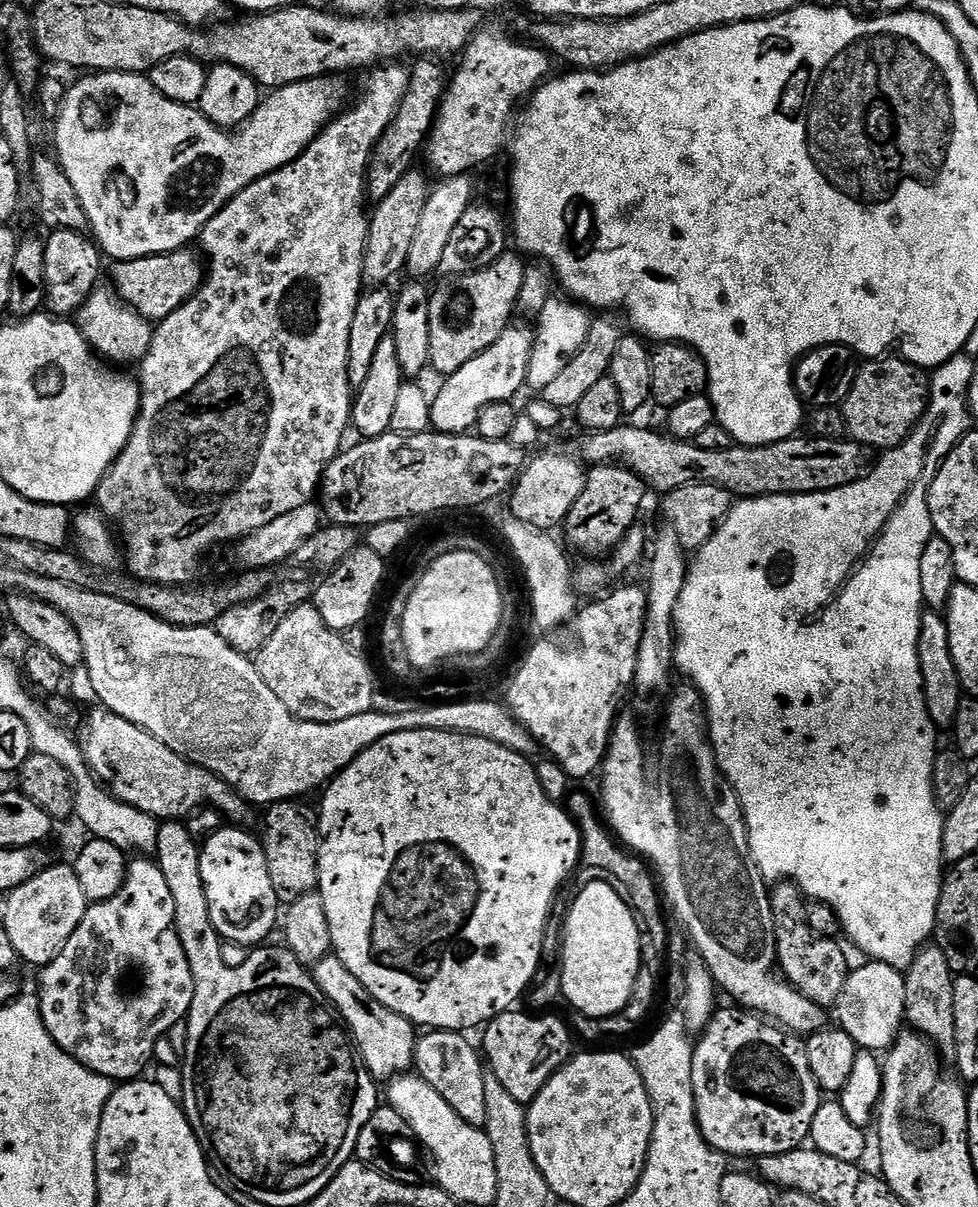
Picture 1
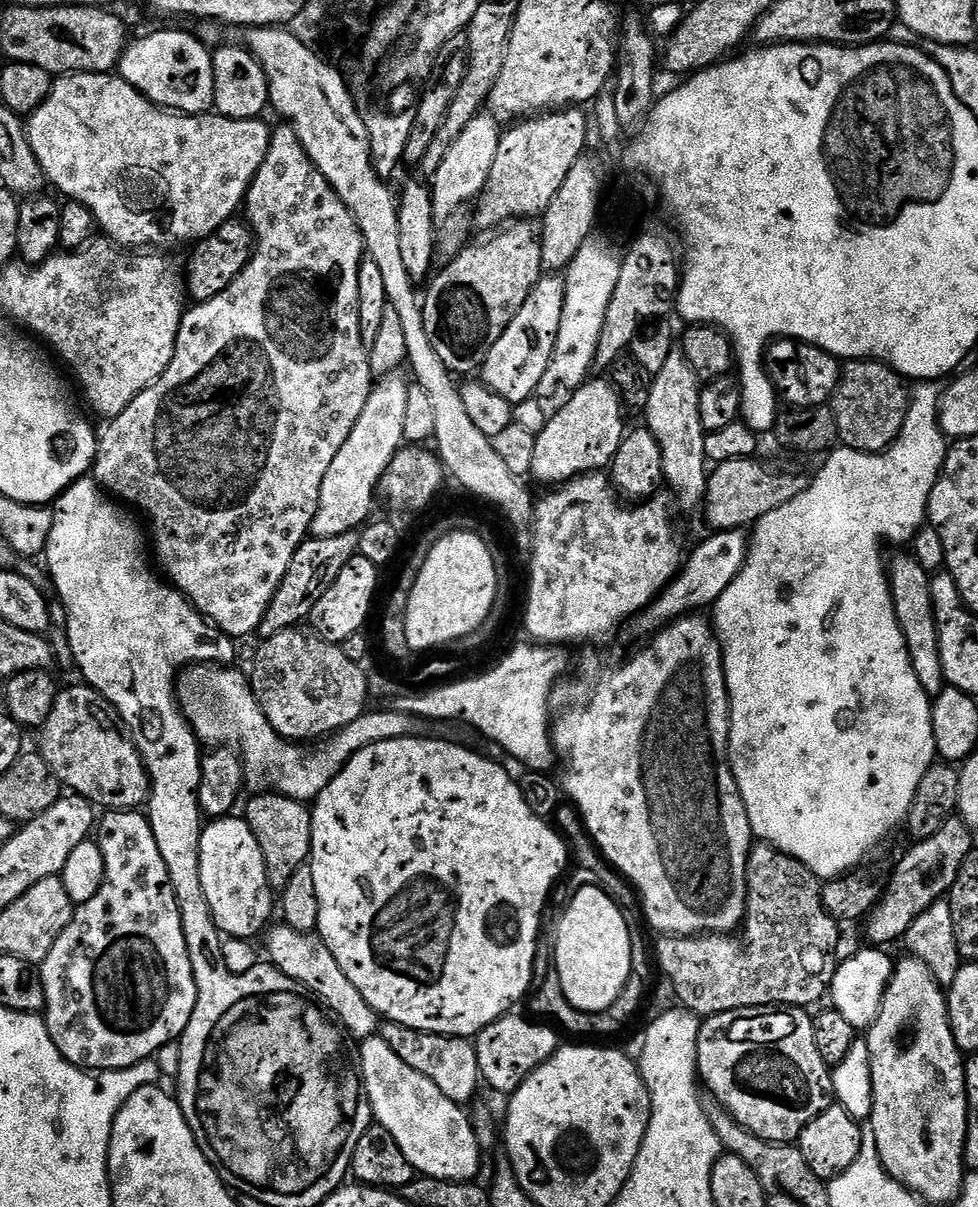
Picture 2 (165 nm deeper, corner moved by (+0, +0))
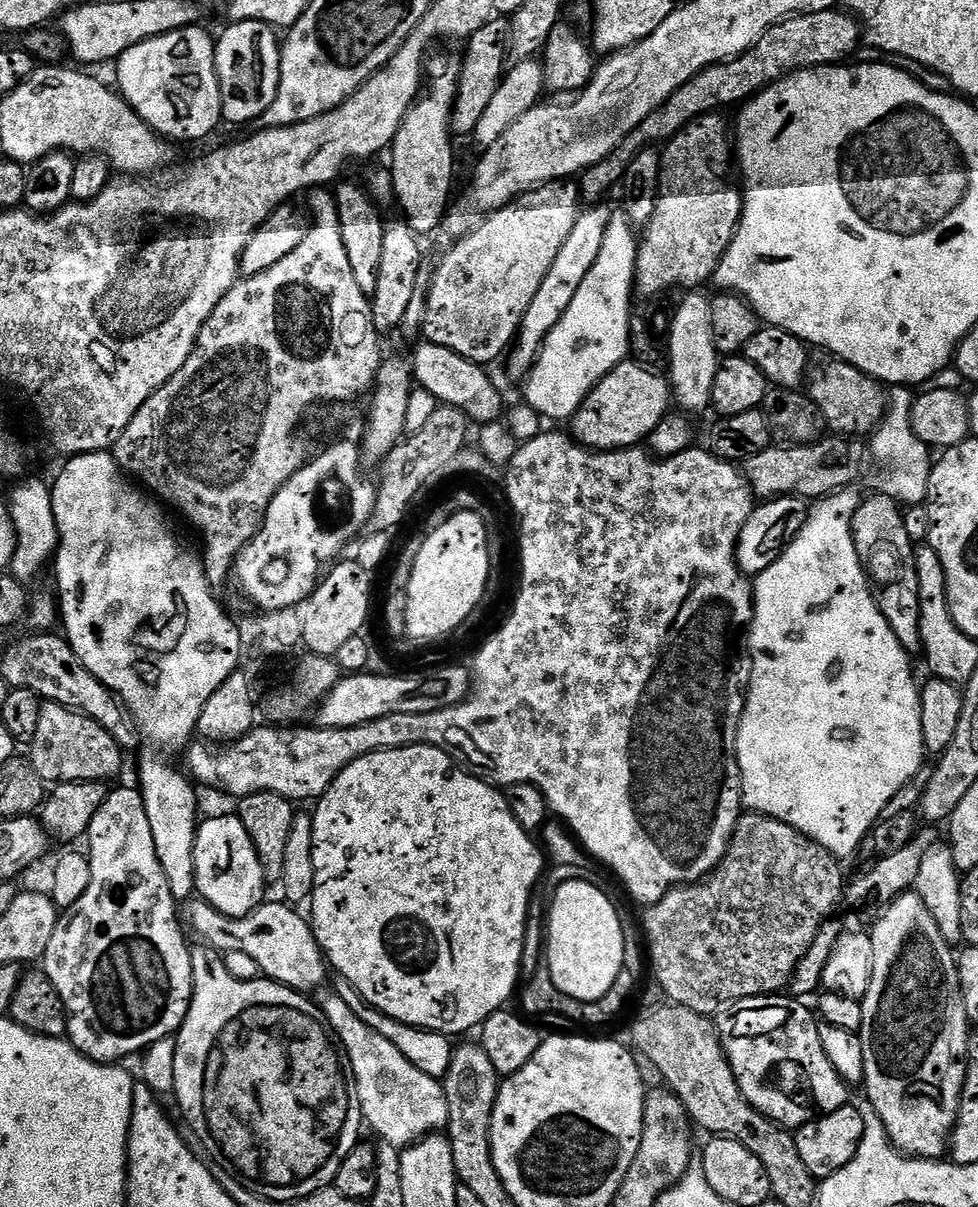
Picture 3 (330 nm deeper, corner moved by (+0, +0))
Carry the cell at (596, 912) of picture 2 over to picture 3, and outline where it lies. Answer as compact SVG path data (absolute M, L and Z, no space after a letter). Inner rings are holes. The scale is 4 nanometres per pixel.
M568 880L556 892L548 912L548 956L554 986L579 1000L600 1000L624 969L624 924L612 900L584 880Z

